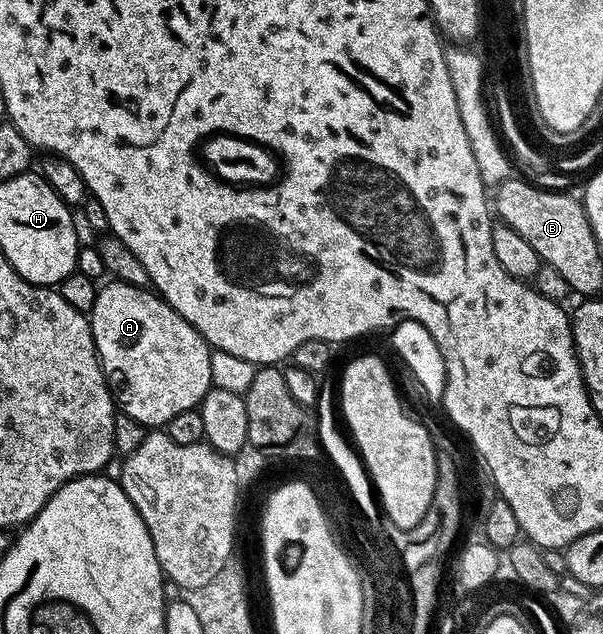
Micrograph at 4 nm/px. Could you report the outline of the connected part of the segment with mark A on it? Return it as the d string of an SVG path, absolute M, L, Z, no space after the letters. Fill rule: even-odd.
M109 280L109 285L101 284L96 291L96 302L90 314L90 324L92 326L92 338L96 344L96 354L100 356L100 365L104 369L104 378L108 380L108 384L114 394L114 400L118 406L119 412L129 417L130 420L137 421L143 427L164 427L168 422L178 416L180 412L195 410L199 406L200 401L208 394L209 389L213 388L211 377L211 359L213 350L205 341L193 325L186 323L186 319L182 319L182 315L178 315L178 311L174 311L174 307L170 307L163 297L157 295L151 288L140 288L134 285L128 285L124 281Z

